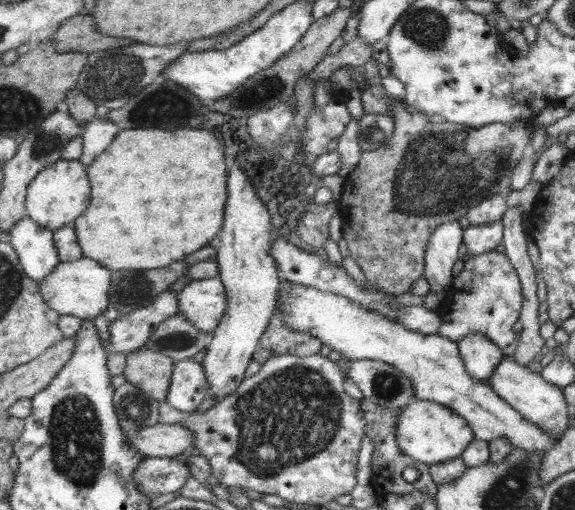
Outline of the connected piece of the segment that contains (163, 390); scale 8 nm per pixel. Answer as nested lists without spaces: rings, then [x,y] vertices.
[[[143,346],[127,354],[123,376],[143,390],[151,399],[161,402],[168,398],[177,362],[152,348]]]

